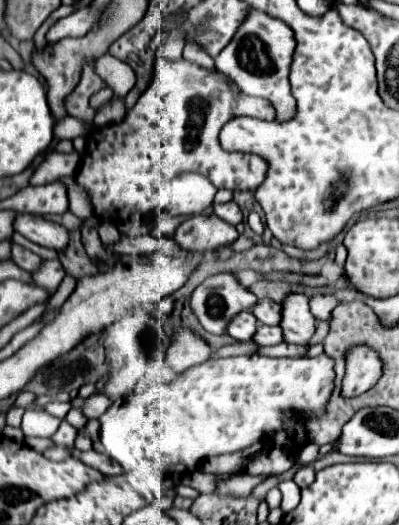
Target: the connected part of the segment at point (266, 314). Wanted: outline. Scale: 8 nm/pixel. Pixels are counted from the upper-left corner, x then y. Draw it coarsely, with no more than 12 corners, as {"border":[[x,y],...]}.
{"border":[[268,298],[258,300],[252,308],[256,320],[278,326],[280,304]]}

